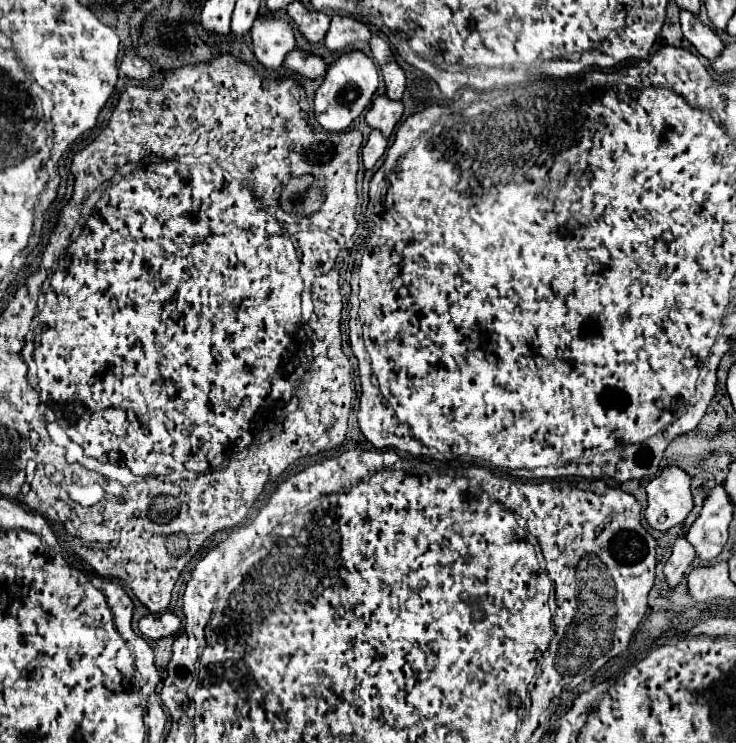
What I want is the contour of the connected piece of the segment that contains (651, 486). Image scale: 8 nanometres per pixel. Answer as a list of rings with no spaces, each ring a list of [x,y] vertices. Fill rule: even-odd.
[[[664,467],[662,473],[646,485],[648,507],[644,517],[656,531],[668,531],[688,517],[692,511],[690,477],[678,467]]]

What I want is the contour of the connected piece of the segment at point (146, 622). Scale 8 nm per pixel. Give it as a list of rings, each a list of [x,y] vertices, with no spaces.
[[[160,613],[148,615],[140,619],[140,633],[146,639],[164,639],[174,637],[180,631],[180,619],[174,613]]]

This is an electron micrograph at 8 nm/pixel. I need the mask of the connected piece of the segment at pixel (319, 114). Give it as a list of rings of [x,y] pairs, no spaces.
[[[360,51],[340,55],[328,69],[322,85],[314,97],[314,117],[326,131],[346,131],[356,117],[370,105],[378,89],[378,71],[370,57]]]

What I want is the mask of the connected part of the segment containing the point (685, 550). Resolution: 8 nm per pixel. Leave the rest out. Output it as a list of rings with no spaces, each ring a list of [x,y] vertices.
[[[678,539],[674,543],[672,555],[664,565],[664,577],[670,591],[674,591],[682,583],[682,579],[688,575],[688,569],[692,567],[694,557],[696,557],[694,549],[690,547],[690,543],[686,543],[686,539]]]

